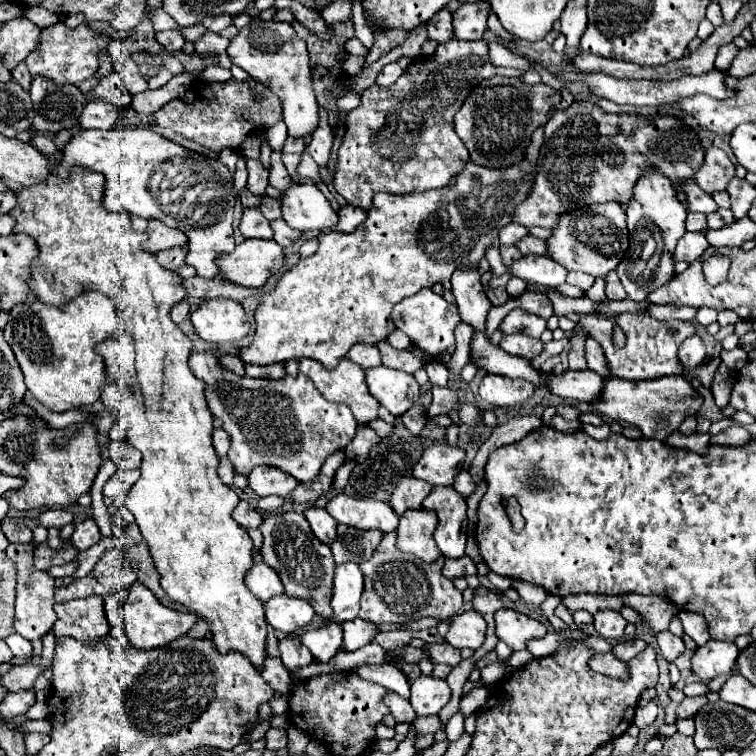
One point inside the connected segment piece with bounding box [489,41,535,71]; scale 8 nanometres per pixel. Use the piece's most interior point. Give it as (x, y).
(498, 55)

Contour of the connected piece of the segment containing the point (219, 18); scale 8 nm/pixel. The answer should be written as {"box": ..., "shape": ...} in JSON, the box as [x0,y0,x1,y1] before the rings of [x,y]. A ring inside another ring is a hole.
{"box":[201,15,233,33],"shape":[[[209,15],[209,17],[205,17],[201,23],[205,25],[205,29],[219,33],[221,29],[225,29],[225,27],[229,27],[229,25],[233,23],[233,17],[229,17],[229,15],[215,15],[215,17],[211,17],[211,15]]]}

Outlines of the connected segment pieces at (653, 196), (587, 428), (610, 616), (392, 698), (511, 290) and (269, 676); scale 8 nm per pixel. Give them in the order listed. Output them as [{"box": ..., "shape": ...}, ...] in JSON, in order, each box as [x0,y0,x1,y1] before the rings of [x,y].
[{"box":[617,169,687,301],"shape":[[[647,169],[635,189],[633,199],[623,205],[627,211],[627,229],[629,229],[629,249],[617,267],[617,275],[631,299],[647,301],[647,295],[655,291],[655,287],[667,283],[675,275],[673,271],[673,249],[675,243],[685,233],[685,217],[687,209],[677,199],[677,191],[673,189],[669,177],[665,177],[659,169]]]},{"box":[583,423,611,439],"shape":[[[603,423],[603,425],[583,425],[583,431],[587,435],[591,435],[593,439],[605,439],[611,433],[611,429],[609,429],[607,423]]]},{"box":[595,611,627,639],"shape":[[[599,611],[595,613],[595,631],[605,639],[623,639],[627,621],[617,611]]]},{"box":[383,691,415,723],"shape":[[[389,691],[387,693],[387,699],[383,699],[385,703],[387,703],[387,707],[391,709],[391,713],[393,713],[393,717],[395,717],[395,721],[397,723],[409,723],[409,721],[415,721],[415,711],[413,711],[413,707],[411,707],[411,703],[407,701],[407,699],[403,699],[403,697],[399,697],[397,693],[393,693],[393,691]]]},{"box":[507,277,527,297],"shape":[[[513,277],[509,283],[507,283],[507,293],[511,295],[511,297],[517,297],[517,295],[521,295],[521,293],[525,293],[527,291],[527,283],[523,281],[523,279],[519,279],[519,277]]]},{"box":[263,657,291,695],"shape":[[[267,657],[265,659],[265,665],[263,665],[263,679],[271,685],[271,689],[279,695],[289,695],[289,687],[291,687],[291,675],[289,671],[283,667],[283,663],[279,659],[271,659]]]}]

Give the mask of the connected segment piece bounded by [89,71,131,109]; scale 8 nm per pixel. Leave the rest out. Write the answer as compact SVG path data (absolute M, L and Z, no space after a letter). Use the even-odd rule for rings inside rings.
M111 71L109 75L99 77L99 83L89 91L89 95L93 99L101 99L107 101L119 109L127 107L131 103L131 93L127 91L127 87L123 85L123 79L117 71Z

